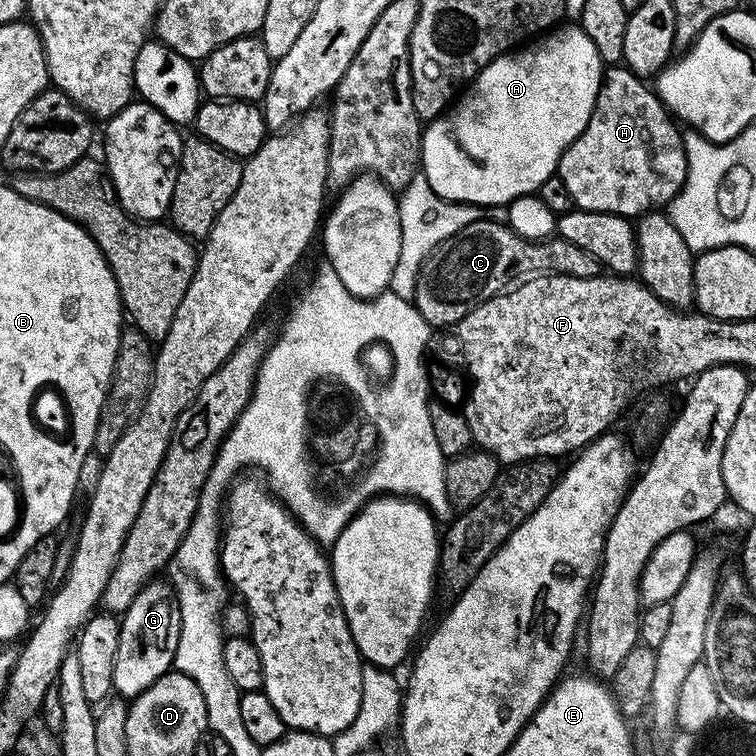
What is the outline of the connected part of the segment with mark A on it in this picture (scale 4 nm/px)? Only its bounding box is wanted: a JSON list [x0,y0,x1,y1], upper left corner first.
[420,26,602,210]

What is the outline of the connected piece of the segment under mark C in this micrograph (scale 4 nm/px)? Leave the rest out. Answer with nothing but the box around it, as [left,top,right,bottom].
[414,218,602,330]

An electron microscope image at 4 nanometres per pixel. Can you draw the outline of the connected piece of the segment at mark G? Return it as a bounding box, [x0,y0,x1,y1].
[112,579,180,698]

